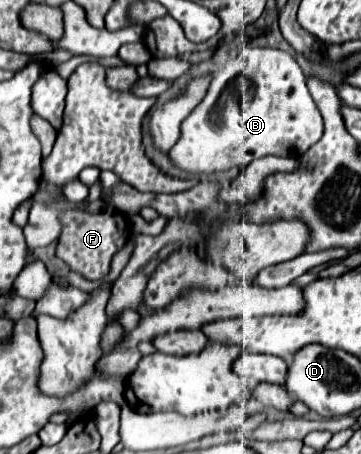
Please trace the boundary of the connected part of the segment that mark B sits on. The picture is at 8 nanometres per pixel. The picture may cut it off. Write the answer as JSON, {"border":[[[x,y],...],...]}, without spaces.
{"border":[[[243,48],[235,60],[229,60],[213,76],[205,98],[183,120],[181,128],[181,138],[169,150],[169,156],[179,168],[195,174],[229,170],[235,166],[245,168],[251,160],[267,154],[297,158],[323,136],[323,120],[309,96],[307,78],[293,56],[275,48]]]}

